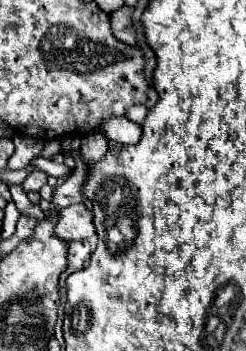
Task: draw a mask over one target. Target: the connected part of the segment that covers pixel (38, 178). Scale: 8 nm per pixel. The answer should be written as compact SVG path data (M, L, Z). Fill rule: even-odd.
M33 171L33 173L25 179L23 189L25 189L25 191L39 191L45 183L47 183L47 175L45 175L43 171Z

